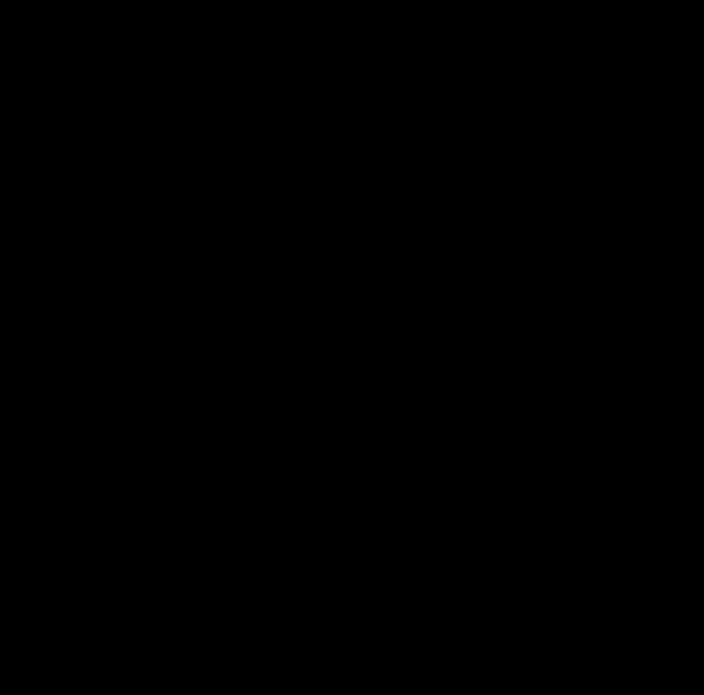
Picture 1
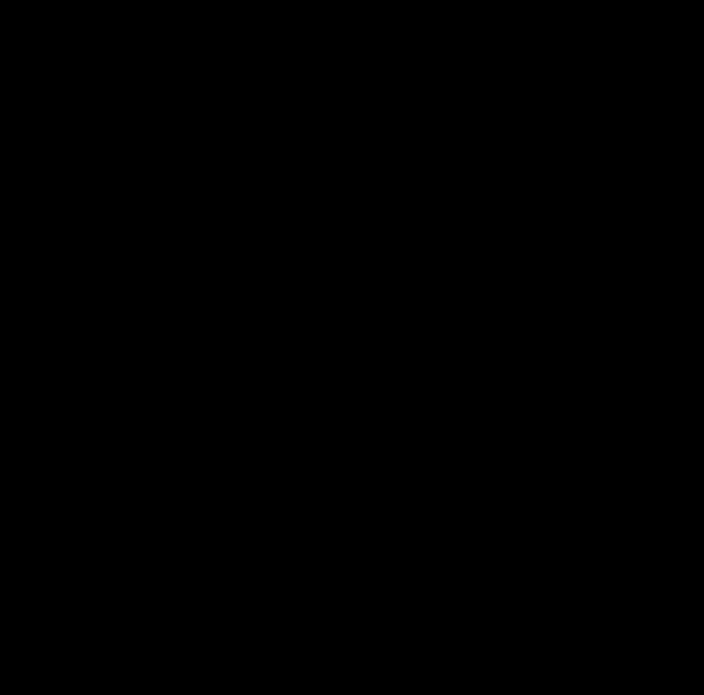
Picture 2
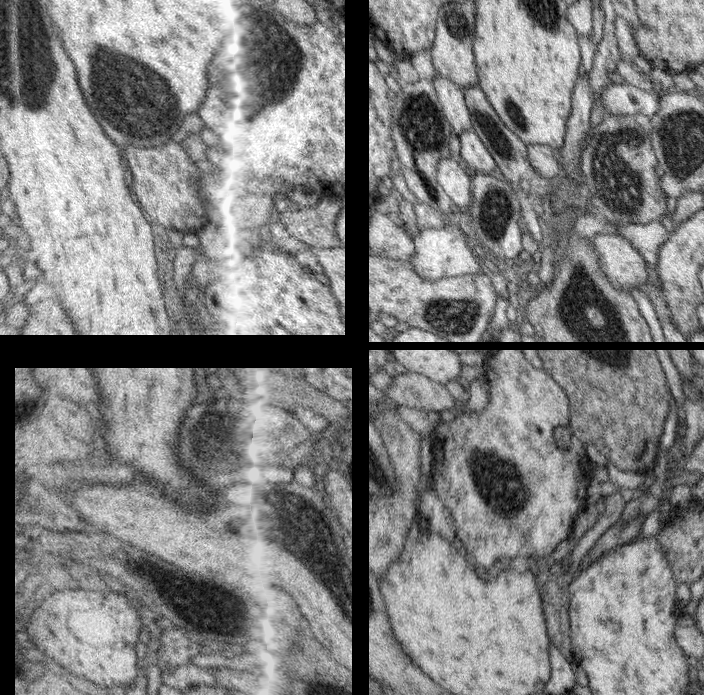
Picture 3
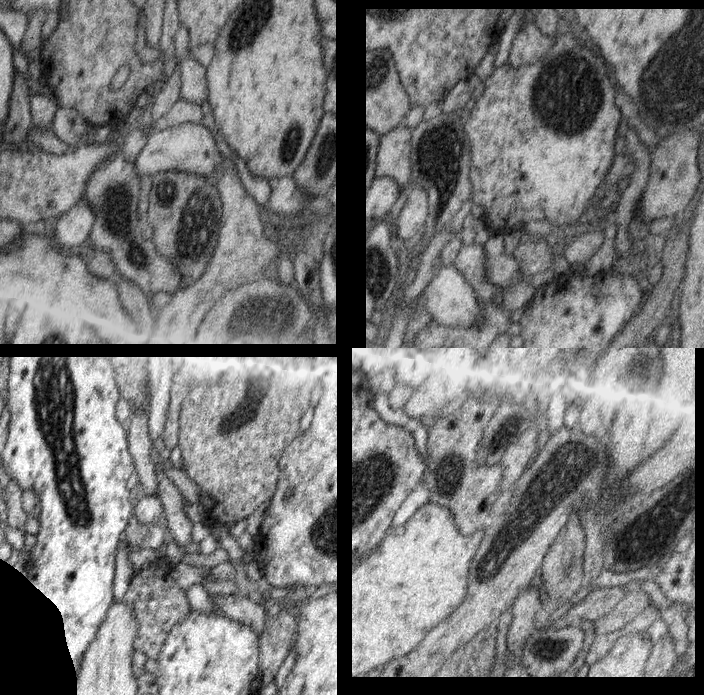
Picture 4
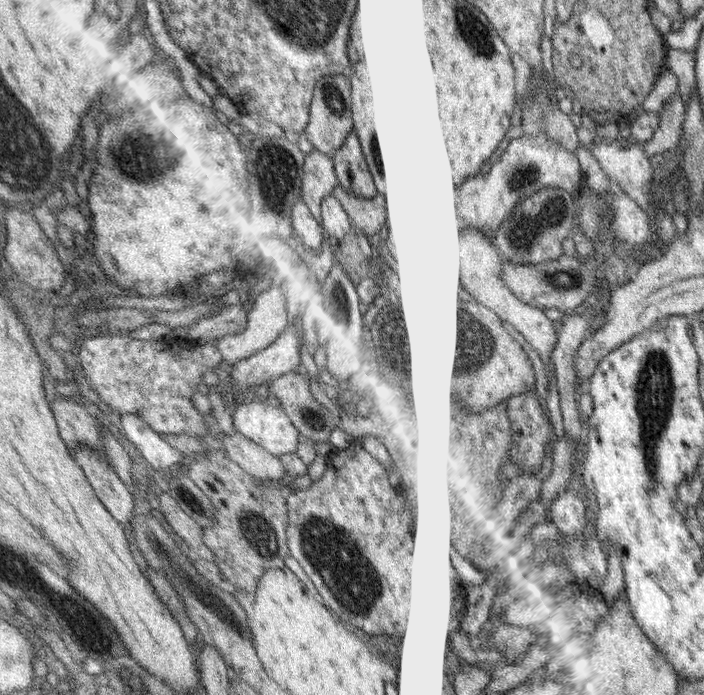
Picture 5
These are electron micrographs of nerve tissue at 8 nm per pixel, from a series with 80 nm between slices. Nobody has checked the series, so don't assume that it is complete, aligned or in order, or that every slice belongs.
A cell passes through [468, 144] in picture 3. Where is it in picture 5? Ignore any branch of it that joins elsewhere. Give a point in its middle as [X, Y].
[336, 220]

